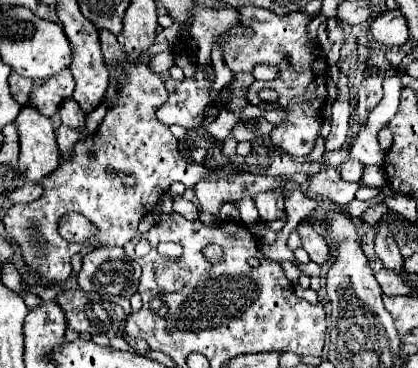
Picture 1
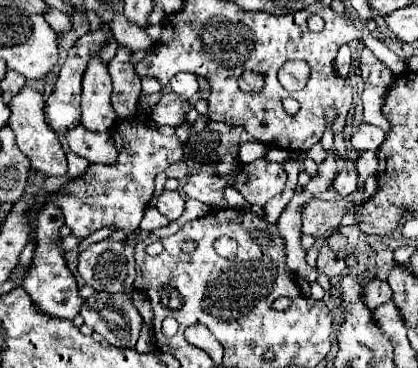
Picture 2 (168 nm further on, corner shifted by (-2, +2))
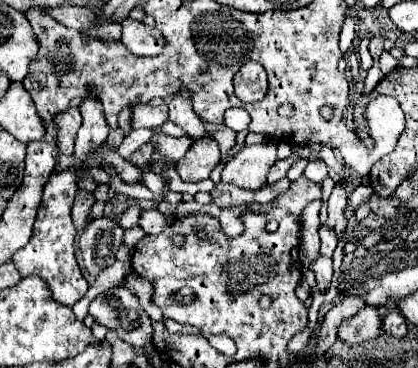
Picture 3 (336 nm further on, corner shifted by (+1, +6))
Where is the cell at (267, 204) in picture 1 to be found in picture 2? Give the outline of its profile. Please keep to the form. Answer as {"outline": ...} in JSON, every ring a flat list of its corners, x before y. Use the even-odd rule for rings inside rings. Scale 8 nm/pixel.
{"outline":[[256,159,244,167,244,171,236,177,234,187,244,195,250,205,266,205,268,199,280,195,288,175,284,165,270,163,266,159]]}

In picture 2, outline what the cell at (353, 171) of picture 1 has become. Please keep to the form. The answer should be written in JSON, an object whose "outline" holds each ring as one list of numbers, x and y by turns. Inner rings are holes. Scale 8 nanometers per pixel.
{"outline":[[340,149,340,157,344,159,344,167,334,181,334,189,342,195,348,195,358,187,358,171,356,171,354,161,346,155,346,149]]}

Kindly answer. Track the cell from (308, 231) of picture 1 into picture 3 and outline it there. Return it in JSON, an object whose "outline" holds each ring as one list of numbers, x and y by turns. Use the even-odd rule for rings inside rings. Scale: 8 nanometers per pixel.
{"outline":[[319,257,313,265,313,273,315,273,315,281,317,281,317,289,319,293,325,293,331,285,333,279,333,269,331,269,331,259,327,257]]}

